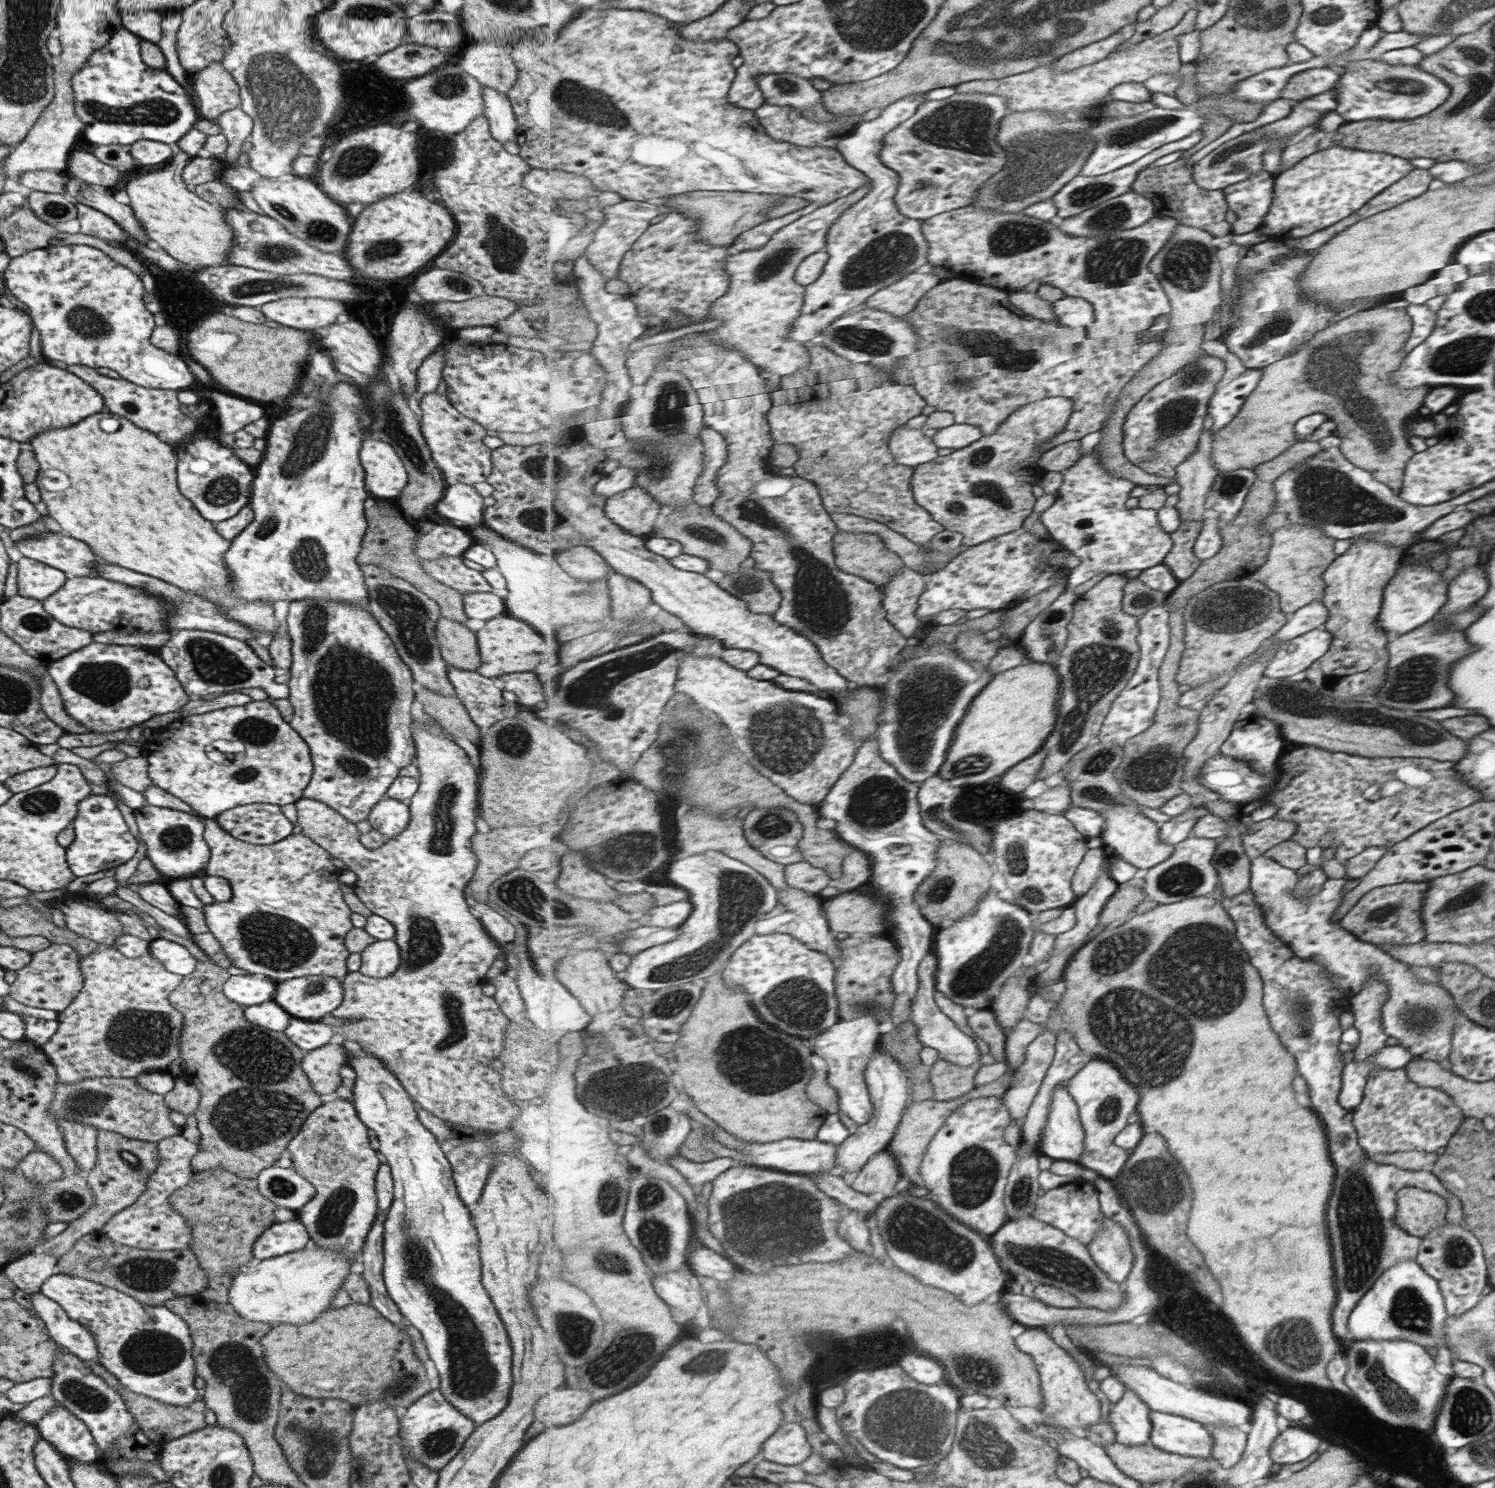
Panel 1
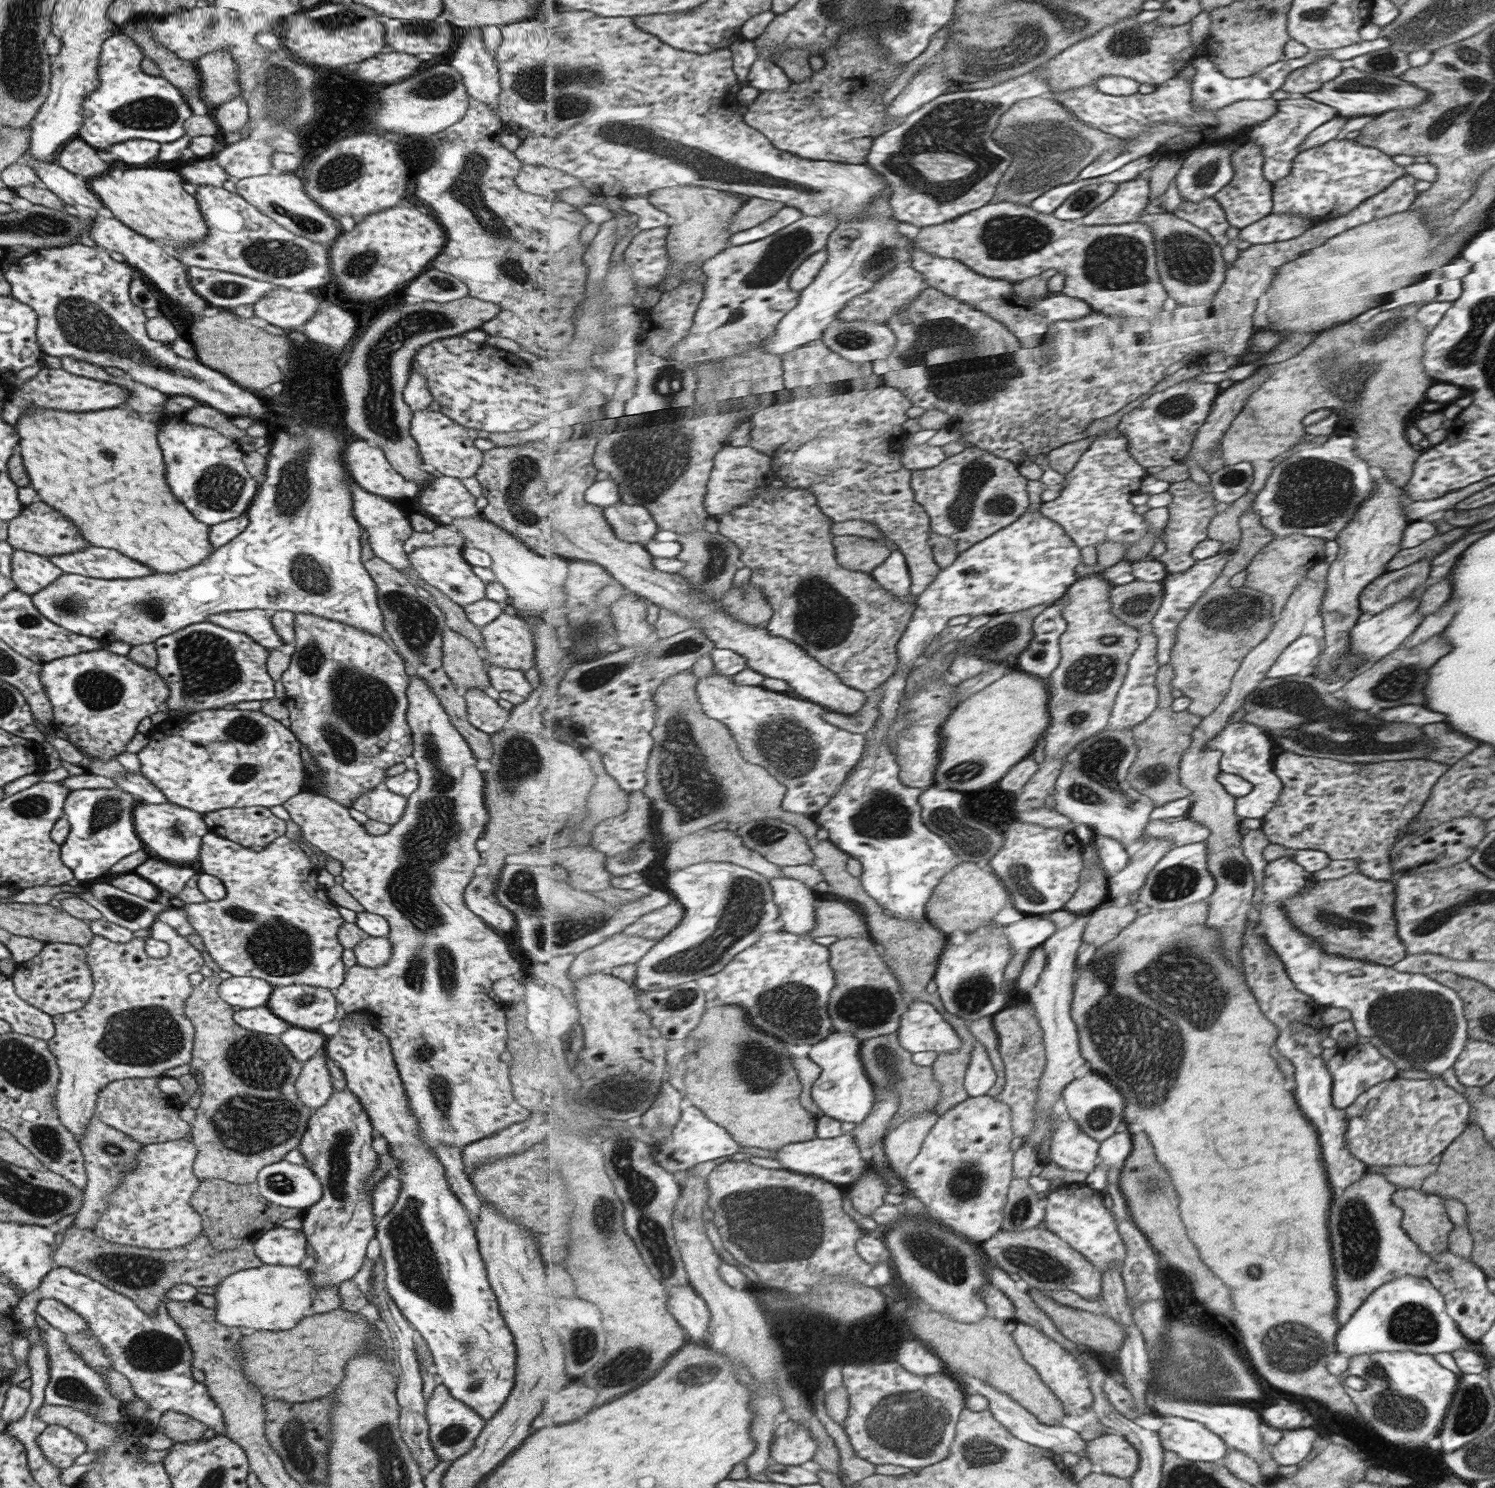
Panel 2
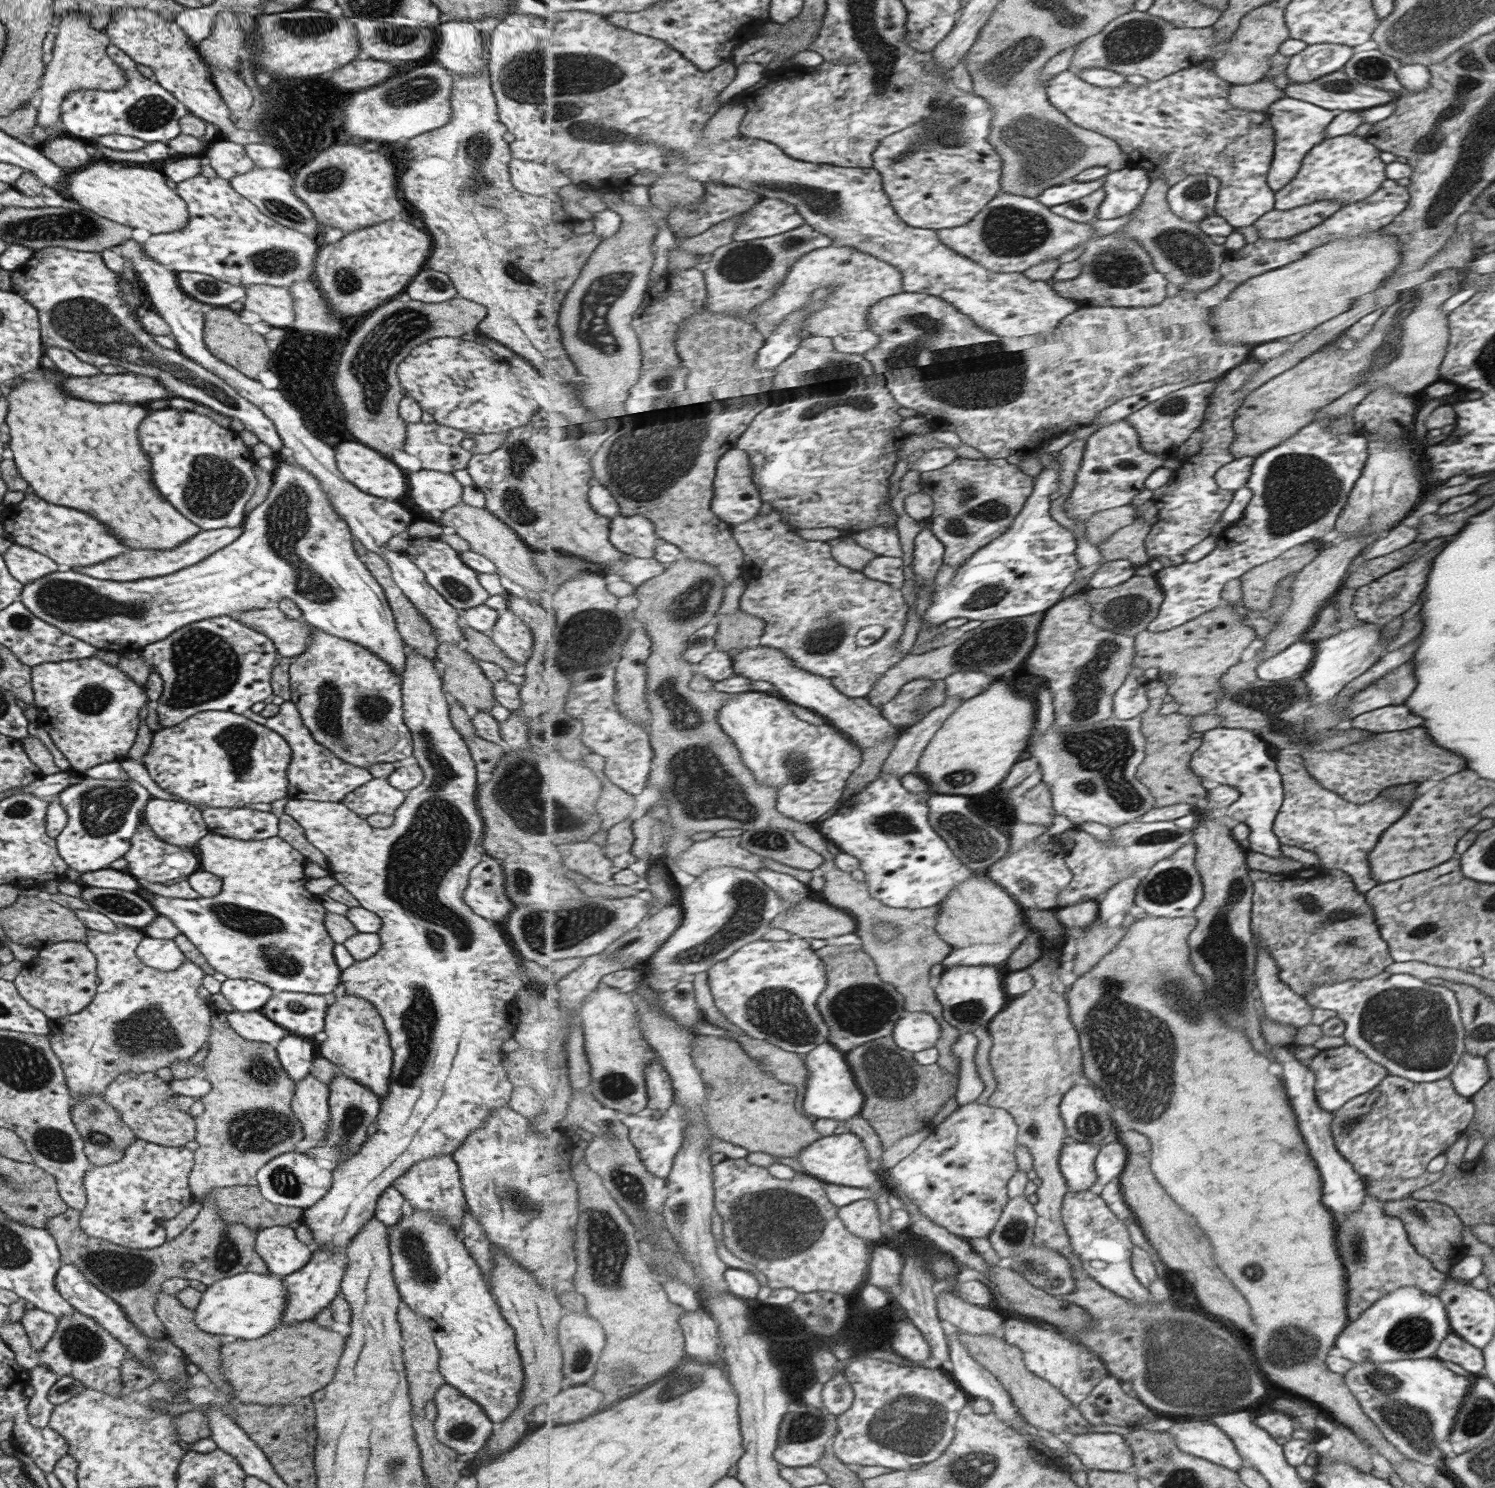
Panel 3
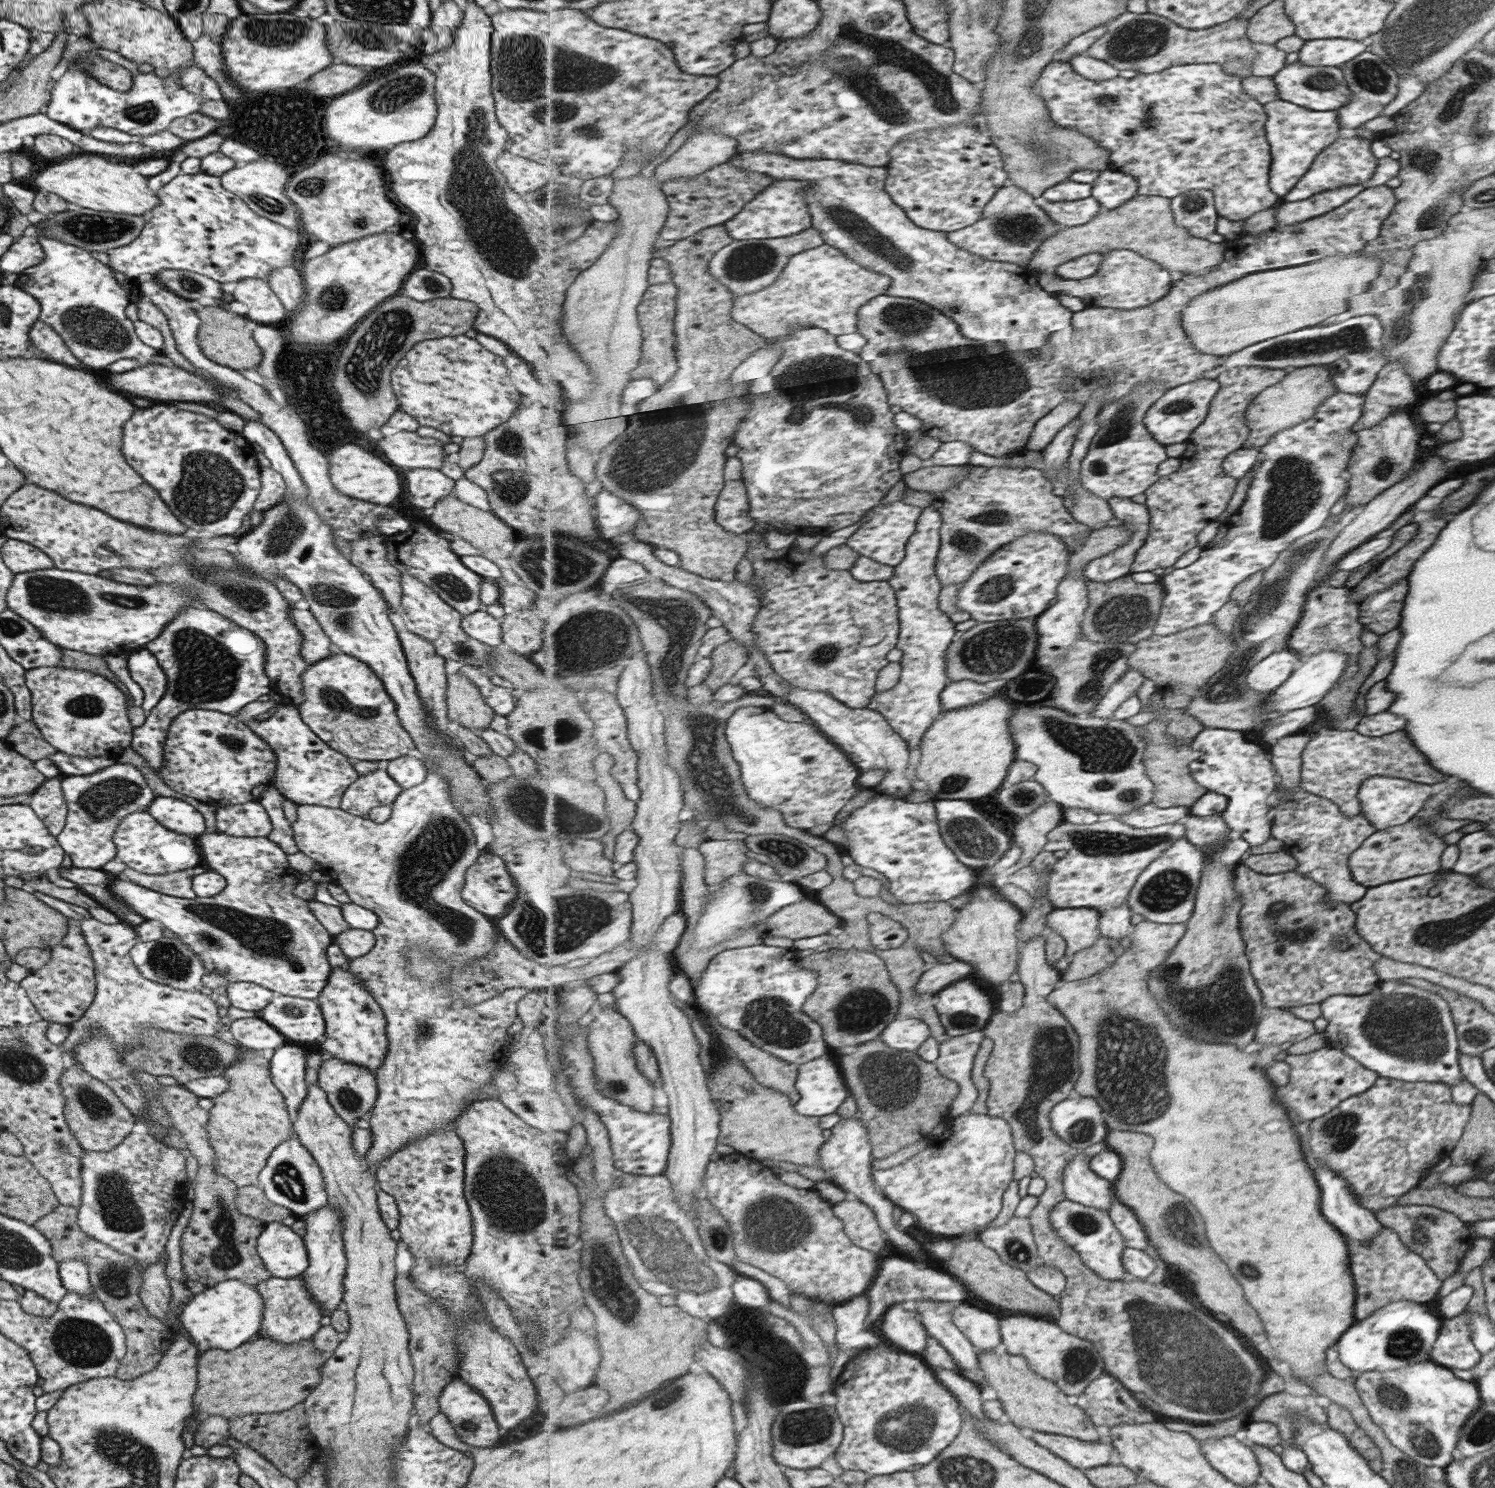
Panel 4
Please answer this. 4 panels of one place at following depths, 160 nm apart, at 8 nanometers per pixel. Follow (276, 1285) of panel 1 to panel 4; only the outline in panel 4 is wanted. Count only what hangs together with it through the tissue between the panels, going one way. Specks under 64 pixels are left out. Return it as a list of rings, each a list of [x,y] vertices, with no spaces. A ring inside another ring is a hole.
[[[237,1279],[222,1280],[193,1295],[191,1300],[182,1306],[179,1320],[201,1353],[209,1349],[229,1352],[259,1334],[263,1307],[261,1295],[254,1285]]]

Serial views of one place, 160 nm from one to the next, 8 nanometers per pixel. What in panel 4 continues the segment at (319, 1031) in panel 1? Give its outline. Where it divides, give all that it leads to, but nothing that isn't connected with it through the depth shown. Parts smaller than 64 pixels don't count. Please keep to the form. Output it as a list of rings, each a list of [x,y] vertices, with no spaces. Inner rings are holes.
[[[287,1041],[274,1050],[268,1061],[272,1083],[283,1095],[290,1122],[307,1092],[304,1081],[306,1053],[304,1045]]]

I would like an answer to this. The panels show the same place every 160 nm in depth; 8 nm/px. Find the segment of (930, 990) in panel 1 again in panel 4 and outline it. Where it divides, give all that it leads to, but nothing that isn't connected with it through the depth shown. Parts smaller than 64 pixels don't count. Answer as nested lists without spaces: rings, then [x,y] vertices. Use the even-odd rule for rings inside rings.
[[[897,1018],[880,1035],[890,1047],[915,1052],[932,1038],[930,1026],[920,1018]]]

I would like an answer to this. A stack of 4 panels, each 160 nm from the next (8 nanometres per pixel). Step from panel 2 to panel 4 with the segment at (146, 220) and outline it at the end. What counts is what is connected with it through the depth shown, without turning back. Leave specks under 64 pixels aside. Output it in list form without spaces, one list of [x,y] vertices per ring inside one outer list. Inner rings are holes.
[[[77,151],[69,158],[51,160],[42,170],[33,171],[32,176],[25,181],[25,186],[35,192],[49,192],[59,198],[72,203],[73,207],[81,207],[99,211],[100,213],[114,213],[118,216],[141,216],[143,212],[152,210],[160,202],[157,195],[147,188],[147,177],[135,172],[131,165],[113,163],[106,156],[93,155]]]

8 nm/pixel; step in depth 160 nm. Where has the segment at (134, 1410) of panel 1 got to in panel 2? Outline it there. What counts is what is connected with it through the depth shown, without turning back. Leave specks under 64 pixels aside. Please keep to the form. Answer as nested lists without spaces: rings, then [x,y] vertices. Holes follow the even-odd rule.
[[[166,1411],[159,1417],[155,1430],[174,1442],[192,1442],[201,1438],[206,1430],[202,1422],[174,1411]]]

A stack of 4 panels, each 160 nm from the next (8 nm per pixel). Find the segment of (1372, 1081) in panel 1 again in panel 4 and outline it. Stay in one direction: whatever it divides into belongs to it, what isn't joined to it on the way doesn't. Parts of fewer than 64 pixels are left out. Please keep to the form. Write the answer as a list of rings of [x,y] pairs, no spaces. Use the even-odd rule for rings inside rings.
[[[1378,1077],[1367,1091],[1350,1096],[1343,1100],[1337,1107],[1333,1108],[1328,1114],[1319,1118],[1310,1120],[1307,1129],[1307,1144],[1309,1144],[1309,1152],[1321,1161],[1325,1166],[1333,1169],[1338,1177],[1346,1180],[1350,1191],[1357,1199],[1362,1196],[1396,1196],[1399,1197],[1407,1191],[1412,1190],[1419,1182],[1431,1171],[1437,1162],[1451,1155],[1451,1150],[1456,1147],[1457,1138],[1464,1132],[1463,1126],[1467,1124],[1471,1106],[1469,1104],[1457,1104],[1452,1099],[1451,1088],[1443,1083],[1408,1083],[1402,1080],[1386,1079]]]

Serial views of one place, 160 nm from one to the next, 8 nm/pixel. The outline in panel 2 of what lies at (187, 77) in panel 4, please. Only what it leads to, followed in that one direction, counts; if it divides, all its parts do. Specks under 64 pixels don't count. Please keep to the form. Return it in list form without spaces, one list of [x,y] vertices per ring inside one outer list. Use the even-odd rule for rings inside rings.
[[[125,34],[102,43],[98,56],[98,85],[83,99],[82,121],[75,137],[94,149],[141,138],[165,144],[184,135],[184,122],[191,115],[185,98],[161,75],[149,76],[140,69],[144,54]]]

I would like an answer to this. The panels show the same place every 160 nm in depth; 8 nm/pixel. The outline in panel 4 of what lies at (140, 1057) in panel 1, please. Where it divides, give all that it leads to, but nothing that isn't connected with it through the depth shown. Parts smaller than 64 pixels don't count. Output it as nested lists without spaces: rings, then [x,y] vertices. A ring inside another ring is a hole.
[[[92,918],[80,920],[77,924],[80,928],[80,934],[83,936],[85,944],[89,947],[90,955],[93,959],[96,987],[91,1006],[89,1006],[77,1020],[67,1025],[70,1031],[67,1033],[65,1040],[59,1044],[66,1066],[81,1067],[72,1057],[72,1048],[82,1042],[88,1034],[96,1032],[96,1028],[100,1028],[102,1032],[108,1034],[110,1042],[112,1042],[114,1048],[116,1048],[116,1053],[118,1056],[121,1056],[121,1060],[123,1060],[124,1052],[126,1052],[126,1044],[128,1044],[130,1040],[136,1040],[136,1038],[138,1038],[138,1030],[140,1030],[140,1028],[160,1028],[161,1030],[170,1030],[175,1034],[186,1034],[187,1036],[190,1034],[193,1036],[213,1036],[215,1032],[221,1030],[221,1028],[227,1024],[224,1019],[217,1014],[218,1009],[213,1003],[213,1000],[211,1000],[209,996],[201,994],[200,990],[179,990],[171,988],[166,984],[159,984],[157,981],[144,978],[136,969],[136,966],[132,963],[128,955],[129,949],[138,942],[133,928],[128,924],[124,924],[121,920],[116,924],[101,924],[101,922],[97,922],[97,920]]]

